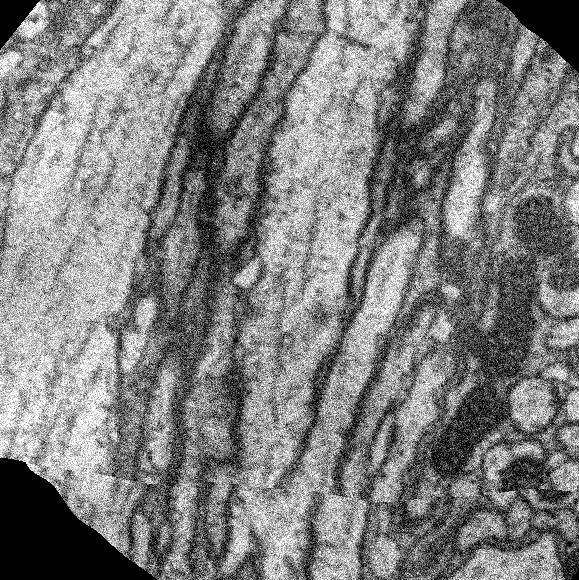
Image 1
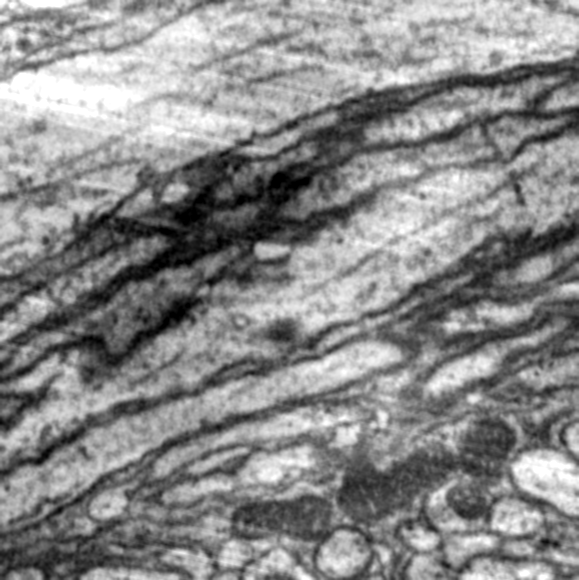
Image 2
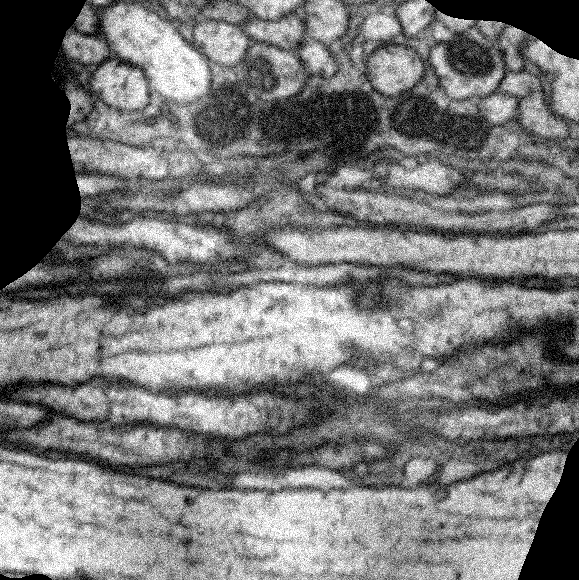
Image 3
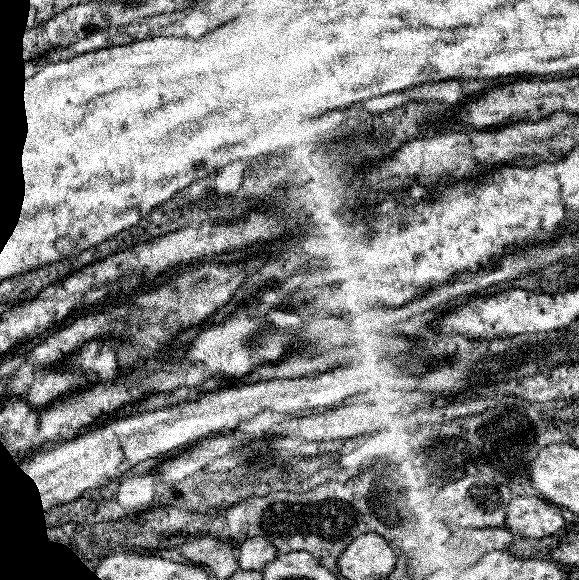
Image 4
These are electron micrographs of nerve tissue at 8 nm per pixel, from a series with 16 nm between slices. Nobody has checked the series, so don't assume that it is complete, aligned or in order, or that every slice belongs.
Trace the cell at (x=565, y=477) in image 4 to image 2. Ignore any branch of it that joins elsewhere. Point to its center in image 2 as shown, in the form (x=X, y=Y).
(x=545, y=475)

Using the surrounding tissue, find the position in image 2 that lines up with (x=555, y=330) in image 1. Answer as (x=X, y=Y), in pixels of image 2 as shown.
(x=416, y=525)

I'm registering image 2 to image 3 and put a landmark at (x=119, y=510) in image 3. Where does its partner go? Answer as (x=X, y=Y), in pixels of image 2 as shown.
(x=440, y=44)

